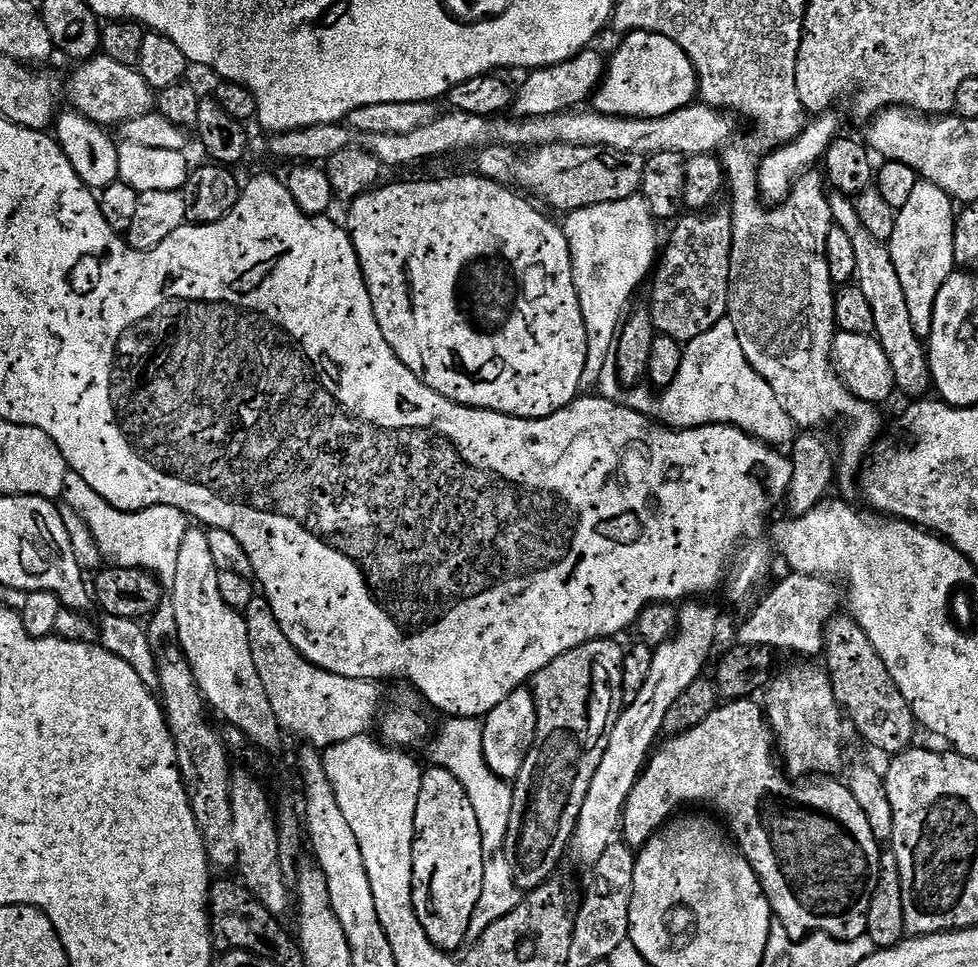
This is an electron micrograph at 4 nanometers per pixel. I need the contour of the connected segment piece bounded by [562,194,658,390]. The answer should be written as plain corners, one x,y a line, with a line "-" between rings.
640,194
618,202
595,204
577,212
569,212
565,220
568,221
563,221
562,227
564,236
568,239
568,249
572,259
572,277
578,294
578,302
582,306
582,318
586,322
586,342
588,343
588,357
586,366
582,370
580,387
584,390
596,390
599,386
602,366
606,363
606,356
614,351
621,323
629,311
628,303
632,300
632,291
643,280
645,283
649,279
658,259
658,244
656,248
658,221
652,215
647,201

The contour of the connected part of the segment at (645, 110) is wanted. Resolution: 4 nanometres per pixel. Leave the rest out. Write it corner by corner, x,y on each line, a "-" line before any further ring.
630,32
623,37
624,40
616,48
616,53
606,60
604,79
600,81
590,104
595,111
603,116
621,116
622,118
662,118
666,114
674,114
678,110
687,108
698,96
696,71
690,62
690,58
664,52
666,41
662,34
653,32

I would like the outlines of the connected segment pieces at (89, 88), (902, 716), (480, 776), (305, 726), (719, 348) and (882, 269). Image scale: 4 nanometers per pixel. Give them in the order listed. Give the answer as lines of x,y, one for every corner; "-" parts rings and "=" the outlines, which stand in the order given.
97,54
91,60
81,63
68,84
71,107
101,126
119,126
128,120
142,118
153,111
158,104
157,93
148,85
146,78
136,68
122,66
114,58
=
837,614
825,626
822,660
825,660
827,674
832,679
834,694
858,736
870,747
888,752
889,757
913,747
915,740
912,739
918,733
914,714
906,698
902,698
902,690
898,690
894,678
890,678
886,662
882,662
878,650
874,650
870,638
866,638
862,626
851,615
=
448,718
443,721
445,724
441,726
440,733
433,735
430,740
432,742
432,761
435,767
442,770
450,770
450,774
454,774
454,778
458,778
458,782
462,782
462,790
466,790
466,798
470,798
470,806
474,806
474,814
478,818
478,830
482,830
482,895
478,897
478,906
474,906
474,918
470,918
470,930
468,931
468,940
476,941
479,936
486,934
486,930
490,926
494,926
494,922
498,922
498,918
506,918
506,914
510,914
510,910
514,910
514,906
518,906
522,899
520,887
514,882
514,874
510,870
510,862
506,862
506,830
510,830
510,810
514,806
514,798
512,797
513,785
507,780
498,778
498,774
494,774
494,770
490,770
490,766
486,762
486,754
484,753
484,725
476,718
=
263,594
256,595
242,615
248,621
250,650
254,654
258,678
262,678
262,686
266,686
276,721
285,733
293,732
304,739
305,745
323,750
355,736
363,736
371,724
373,727
377,723
382,712
379,683
342,678
342,674
330,674
311,664
288,641
286,634
282,634
=
730,318
719,320
706,334
686,345
676,381
663,389
661,396
659,419
673,430
730,424
773,446
791,445
798,435
795,422
782,410
782,402
778,402
772,387
753,370
746,354
742,354
=
832,194
829,195
828,202
832,211
833,225
846,230
850,242
854,245
854,258
858,258
854,284
855,287
860,287
860,296
864,299
869,314
872,315
871,331
882,346
882,350
886,350
886,358
890,358
890,370
894,370
897,389
912,396
908,398
927,397
933,387
932,371
928,365
928,350
925,341
910,323
906,293
902,291
898,270
894,270
894,258
887,243
874,238
874,234
870,234
870,230
862,226
862,218
858,218
853,197

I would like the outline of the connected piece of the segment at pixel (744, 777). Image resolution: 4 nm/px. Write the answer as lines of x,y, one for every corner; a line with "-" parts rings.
755,699
721,703
698,726
681,736
665,739
651,753
624,807
623,843
639,850
683,809
680,808
683,804
709,804
730,832
732,827
734,843
759,878
773,917
792,940
805,940
813,934
833,936
836,940
853,940
865,935
866,914
878,886
882,855
882,845
875,840
869,819
847,783
839,784
836,778
804,778
793,782
778,767
772,752
772,729
768,727
763,707

